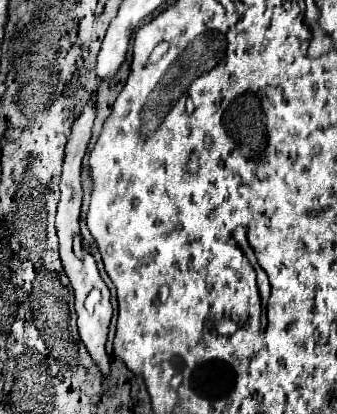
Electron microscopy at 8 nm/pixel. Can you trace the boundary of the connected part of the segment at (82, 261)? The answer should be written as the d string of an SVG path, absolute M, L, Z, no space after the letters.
M93 95L87 105L83 107L81 115L75 119L75 123L71 125L71 135L69 141L65 145L65 161L63 161L63 175L61 175L61 199L57 205L57 237L61 243L61 261L63 261L63 269L73 285L75 291L75 309L77 309L77 325L79 325L79 335L81 341L85 343L85 347L89 349L93 361L97 363L97 367L107 375L109 373L109 357L105 353L105 343L107 343L107 331L109 331L109 321L113 315L111 309L111 293L109 287L105 285L105 281L99 275L95 257L83 249L83 239L81 239L81 231L79 231L79 213L81 213L81 201L83 201L83 185L81 185L81 165L83 165L83 157L91 139L91 127L95 121L95 103L97 97Z

